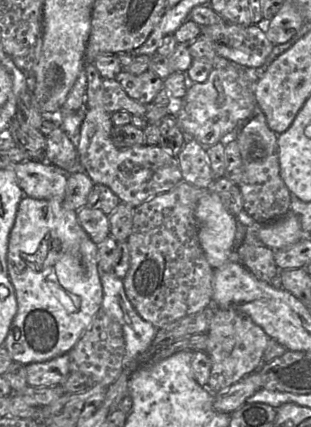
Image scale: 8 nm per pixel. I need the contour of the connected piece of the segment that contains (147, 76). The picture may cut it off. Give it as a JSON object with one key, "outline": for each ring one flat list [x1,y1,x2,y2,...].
{"outline":[[150,69,140,75,133,75,123,70,116,79,130,98,142,104,153,103,165,80]]}

